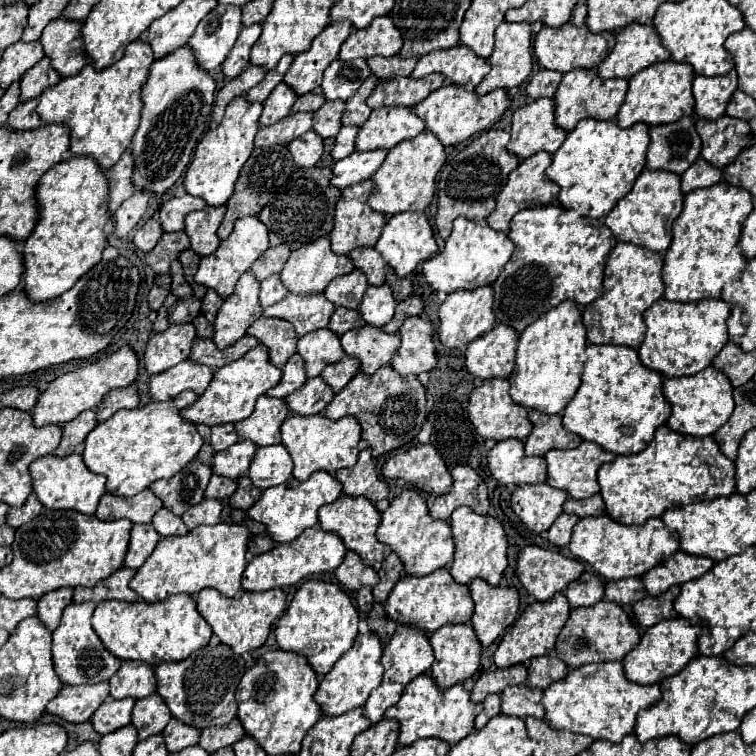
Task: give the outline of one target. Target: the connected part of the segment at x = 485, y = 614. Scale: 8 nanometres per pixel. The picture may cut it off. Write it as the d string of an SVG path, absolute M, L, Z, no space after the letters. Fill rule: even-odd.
M474 579L470 585L474 601L472 627L482 647L488 647L504 629L508 629L518 617L518 591L514 587L490 587L482 579Z

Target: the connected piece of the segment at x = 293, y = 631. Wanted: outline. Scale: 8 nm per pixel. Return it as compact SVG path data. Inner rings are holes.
M312 579L300 585L292 603L278 619L274 635L280 649L304 655L318 675L326 675L340 655L352 647L358 635L358 611L338 585Z

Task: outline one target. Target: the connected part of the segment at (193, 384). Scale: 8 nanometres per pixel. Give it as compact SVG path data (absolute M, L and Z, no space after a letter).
M186 359L174 365L170 371L154 375L148 385L148 395L152 401L168 401L186 389L200 395L210 383L210 377L212 369L206 369L206 365L194 365L190 359Z

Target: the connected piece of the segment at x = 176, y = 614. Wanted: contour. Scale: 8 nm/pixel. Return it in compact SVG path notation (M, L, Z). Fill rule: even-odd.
M174 595L156 603L136 601L130 605L104 601L92 615L92 629L114 657L122 661L144 661L152 667L166 661L182 661L192 651L206 647L212 637L210 625L206 625L206 619L194 609L190 595Z

